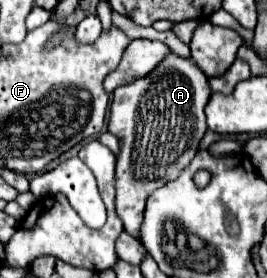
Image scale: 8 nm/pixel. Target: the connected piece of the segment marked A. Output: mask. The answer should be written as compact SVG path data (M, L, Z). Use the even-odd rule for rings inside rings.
M179 56L165 58L149 76L113 92L107 130L115 134L121 144L121 154L117 154L115 164L115 206L125 224L125 232L133 238L141 240L137 228L141 228L149 194L169 180L177 180L197 154L199 142L207 130L203 108L209 96L211 90L205 74L197 64Z

